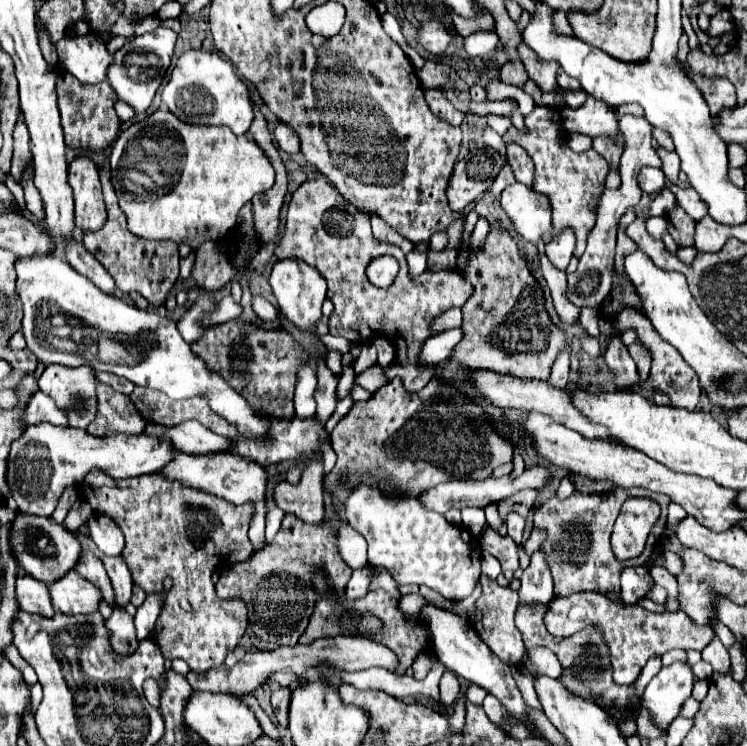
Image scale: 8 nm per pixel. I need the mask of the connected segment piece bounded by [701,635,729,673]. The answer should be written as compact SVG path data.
M715 635L713 641L707 645L707 649L701 651L701 655L703 655L705 661L709 661L709 663L713 665L713 669L723 671L723 673L729 669L729 651L721 645L721 641L719 641L717 635Z

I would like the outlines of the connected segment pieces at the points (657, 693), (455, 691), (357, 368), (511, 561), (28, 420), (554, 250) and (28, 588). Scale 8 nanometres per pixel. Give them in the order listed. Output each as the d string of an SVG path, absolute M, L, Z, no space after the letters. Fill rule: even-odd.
M675 661L673 665L663 667L645 687L641 705L651 711L661 729L667 729L679 715L681 703L691 695L693 679L695 675L691 665L687 661Z
M446 669L439 683L440 702L447 706L452 705L460 692L459 679L455 673ZM447 691L447 697L446 697Z
M373 344L362 347L361 353L353 365L355 376L367 367L377 363L377 350Z
M485 527L483 535L481 535L481 545L487 553L491 553L493 557L499 559L503 571L517 571L519 569L519 557L517 557L515 541L509 535L503 537L497 531L493 531L491 527Z
M37 391L29 403L23 409L23 421L25 425L35 425L39 421L47 421L53 425L61 425L67 427L67 417L61 409L57 409L57 405L41 391Z
M563 229L547 243L547 257L557 269L563 269L563 271L567 269L569 259L573 257L573 251L575 251L575 243L577 243L575 233L571 229Z
M27 575L17 577L15 597L23 611L39 613L39 615L55 613L51 605L51 597L47 593L47 585L43 585L41 581L35 581L33 577L27 577Z

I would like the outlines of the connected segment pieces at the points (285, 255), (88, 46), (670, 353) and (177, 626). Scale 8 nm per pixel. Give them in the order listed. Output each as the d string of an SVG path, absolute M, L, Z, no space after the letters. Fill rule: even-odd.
M319 179L305 181L293 193L287 211L285 233L275 247L275 255L277 259L301 259L327 279L327 297L335 305L335 311L329 317L331 335L345 337L351 343L369 343L371 337L379 331L379 325L385 317L385 333L391 345L397 349L397 361L383 370L385 376L389 381L401 377L407 391L419 391L429 383L429 379L433 377L433 367L419 373L417 353L423 341L431 335L431 319L451 307L463 307L467 297L471 295L471 285L463 281L459 271L425 271L413 281L407 275L407 261L403 251L399 247L377 241L371 233L369 215L345 201L331 183ZM381 255L393 255L399 261L399 273L389 289L379 289L369 283L369 279L365 279L367 265Z
M89 33L78 37L63 37L57 41L59 63L81 83L105 81L107 65L111 65L111 53L107 53L101 37Z
M643 313L635 315L633 319L635 319L635 321L631 323L631 327L637 329L637 339L643 341L643 343L647 343L647 347L651 349L653 362L651 364L649 379L639 381L637 385L631 385L631 393L637 393L637 395L641 395L641 397L645 397L645 399L653 399L655 393L661 393L661 395L667 395L667 397L669 397L669 401L671 401L673 407L695 409L697 403L699 403L699 395L701 395L701 387L699 387L699 377L697 377L697 373L683 361L683 357L679 355L679 351L677 351L675 347L669 345L667 341L663 341L663 339L655 333L651 321L647 321L647 317L645 317Z
M89 473L87 481L83 481L81 485L81 495L91 503L95 513L103 513L111 517L123 531L125 549L121 555L129 565L133 581L145 593L163 593L163 607L153 633L153 639L161 647L163 655L167 659L173 657L185 659L189 667L199 673L223 665L225 657L233 653L233 649L237 647L249 625L249 609L241 609L237 599L221 599L211 581L211 571L219 567L225 558L226 564L232 565L253 556L253 544L247 537L249 521L253 519L253 511L255 511L253 503L231 505L207 493L199 493L197 489L187 489L185 485L169 483L159 473L133 477L127 481L115 481L105 473ZM165 577L173 581L173 587L169 591L165 591L163 587Z

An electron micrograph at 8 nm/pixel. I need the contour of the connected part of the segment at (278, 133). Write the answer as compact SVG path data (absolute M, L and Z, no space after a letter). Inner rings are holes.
M283 123L277 125L277 129L275 129L275 139L277 139L277 143L279 143L279 149L283 149L285 153L297 153L297 151L299 151L299 139L297 139L295 133L293 133L289 127L285 127Z

